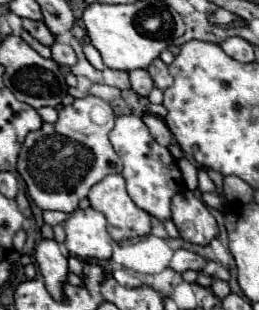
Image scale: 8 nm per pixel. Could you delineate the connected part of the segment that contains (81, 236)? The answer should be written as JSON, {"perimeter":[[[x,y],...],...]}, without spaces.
{"perimeter":[[[76,210],[64,222],[66,248],[70,256],[84,262],[88,260],[108,260],[112,256],[112,238],[106,232],[106,218],[92,210]]]}

